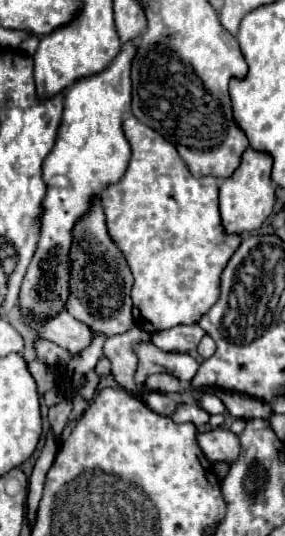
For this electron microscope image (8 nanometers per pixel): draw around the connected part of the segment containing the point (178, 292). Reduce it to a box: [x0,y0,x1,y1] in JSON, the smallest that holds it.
[101,115,241,333]

